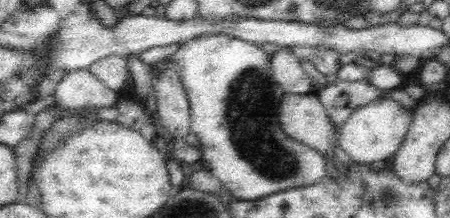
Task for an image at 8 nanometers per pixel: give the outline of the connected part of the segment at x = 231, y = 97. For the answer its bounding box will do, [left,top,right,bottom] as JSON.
[172,34,327,201]

